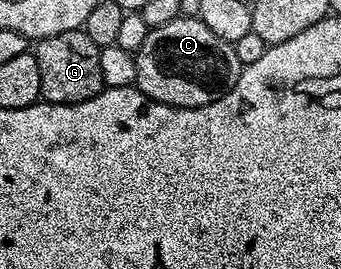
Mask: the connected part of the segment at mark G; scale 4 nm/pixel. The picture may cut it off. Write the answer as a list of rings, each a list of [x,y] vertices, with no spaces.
[[[83,28],[70,32],[58,32],[35,43],[34,53],[38,60],[40,77],[40,98],[54,104],[78,104],[90,100],[105,89],[102,67],[98,64],[100,47],[86,36]]]

